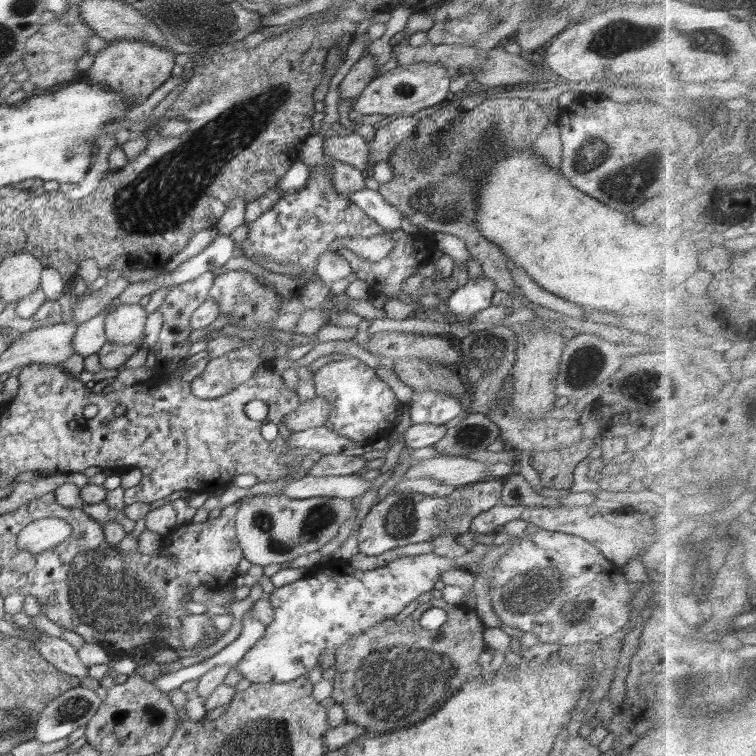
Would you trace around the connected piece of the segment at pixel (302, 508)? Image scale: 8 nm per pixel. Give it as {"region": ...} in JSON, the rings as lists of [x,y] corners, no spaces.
{"region":[[[278,495],[246,496],[234,516],[237,542],[243,551],[243,558],[252,565],[265,567],[291,562],[318,551],[337,538],[338,528],[348,521],[355,510],[351,502],[350,499],[327,497],[294,500]]]}

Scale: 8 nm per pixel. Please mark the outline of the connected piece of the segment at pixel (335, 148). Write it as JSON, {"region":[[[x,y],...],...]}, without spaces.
{"region":[[[358,132],[328,138],[323,143],[323,154],[327,160],[340,160],[361,170],[362,174],[368,173],[368,143]]]}

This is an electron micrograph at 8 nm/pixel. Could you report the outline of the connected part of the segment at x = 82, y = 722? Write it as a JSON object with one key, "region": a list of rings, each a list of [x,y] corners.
{"region":[[[81,685],[71,688],[40,711],[32,728],[33,739],[46,744],[66,739],[80,726],[87,726],[100,703],[96,691]]]}

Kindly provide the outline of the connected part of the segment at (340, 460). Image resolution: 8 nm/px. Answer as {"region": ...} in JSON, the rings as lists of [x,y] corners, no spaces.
{"region":[[[330,453],[322,455],[319,461],[310,468],[310,475],[317,476],[348,476],[357,474],[359,470],[365,468],[368,460],[361,456]]]}

